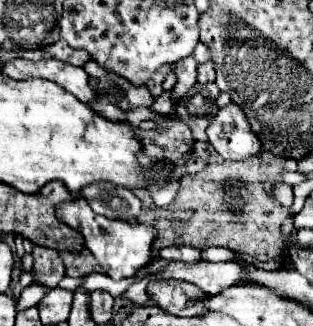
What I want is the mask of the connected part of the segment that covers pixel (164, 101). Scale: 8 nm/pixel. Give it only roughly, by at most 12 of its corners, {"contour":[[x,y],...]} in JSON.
{"contour":[[164,92],[154,100],[150,110],[166,116],[174,106],[170,92]]}

